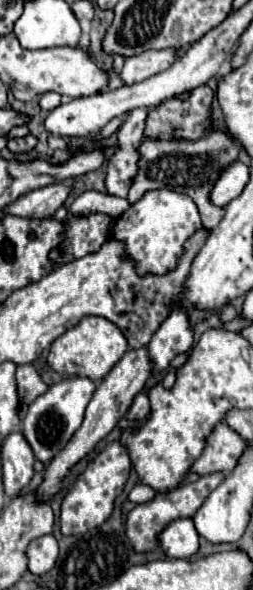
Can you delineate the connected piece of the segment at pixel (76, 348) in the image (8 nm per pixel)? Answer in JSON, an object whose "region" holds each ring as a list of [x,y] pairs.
{"region":[[[83,317],[79,325],[65,331],[53,341],[47,361],[59,375],[91,377],[91,381],[101,381],[111,371],[111,367],[123,357],[125,351],[127,339],[115,323],[107,321],[105,317]]]}

